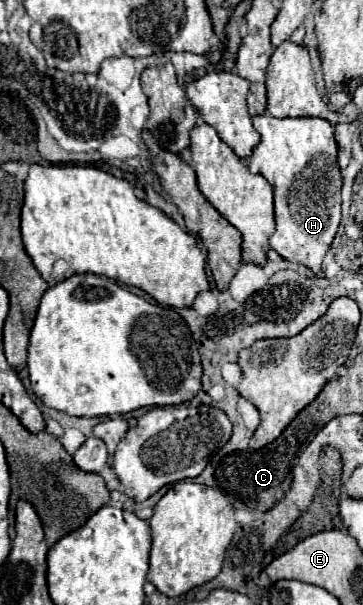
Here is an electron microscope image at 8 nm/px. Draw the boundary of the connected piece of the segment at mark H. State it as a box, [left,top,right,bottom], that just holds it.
[248,113,342,273]

